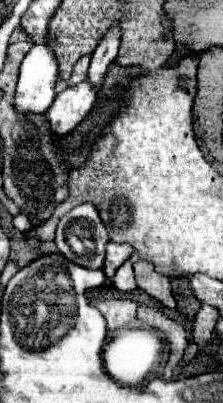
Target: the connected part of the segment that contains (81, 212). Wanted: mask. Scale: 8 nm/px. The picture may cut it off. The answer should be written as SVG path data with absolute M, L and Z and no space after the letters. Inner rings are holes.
M92 204L72 208L56 228L54 238L62 256L86 268L102 268L108 244L108 232Z

